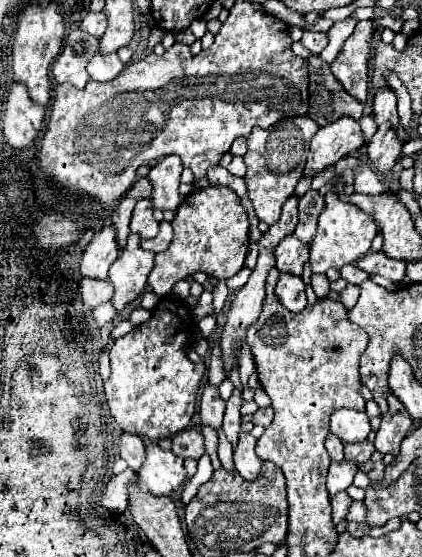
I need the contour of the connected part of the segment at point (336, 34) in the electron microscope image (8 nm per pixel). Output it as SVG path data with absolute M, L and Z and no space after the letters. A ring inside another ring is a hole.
M349 17L334 23L331 27L328 32L329 43L320 54L320 57L329 65L336 58L346 39L353 33L357 22L356 19Z

